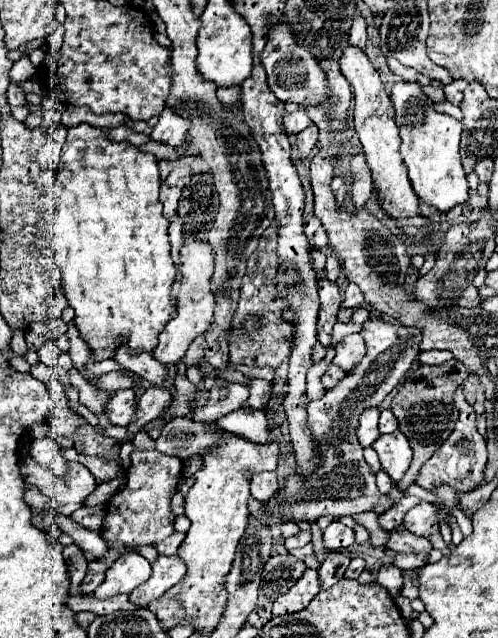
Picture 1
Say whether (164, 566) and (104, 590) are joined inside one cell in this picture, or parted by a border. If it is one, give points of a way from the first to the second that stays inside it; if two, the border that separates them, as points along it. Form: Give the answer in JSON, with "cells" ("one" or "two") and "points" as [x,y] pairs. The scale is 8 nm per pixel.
{"cells":"two","points":[[129,595],[138,586],[140,586],[140,584],[143,584],[144,582],[148,581],[148,578],[150,578],[150,576],[152,575],[151,565]]}

